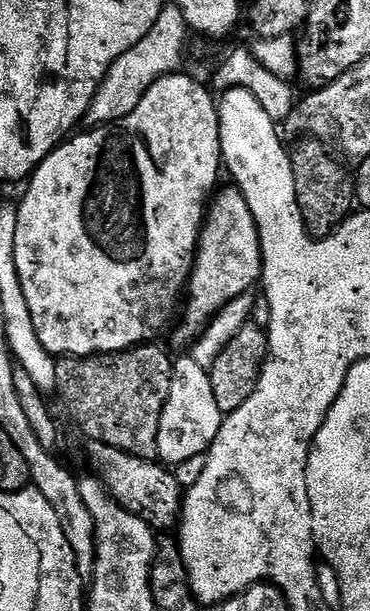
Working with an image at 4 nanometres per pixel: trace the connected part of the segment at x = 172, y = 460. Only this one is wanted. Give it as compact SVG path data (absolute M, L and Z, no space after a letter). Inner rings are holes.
M195 364L173 365L170 396L166 400L166 408L162 412L158 428L159 461L175 468L194 456L207 455L224 419L225 415L221 414L218 408L218 400L214 400L211 373Z

